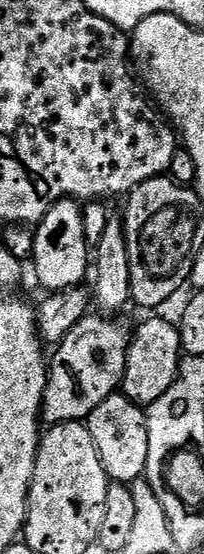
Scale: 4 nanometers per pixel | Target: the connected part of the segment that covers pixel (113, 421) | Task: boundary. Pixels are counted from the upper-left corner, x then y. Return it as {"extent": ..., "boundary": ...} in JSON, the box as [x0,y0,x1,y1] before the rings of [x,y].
{"extent":[87,393,149,485],"boundary":[[[118,393],[107,397],[107,401],[103,401],[89,414],[87,426],[91,441],[95,441],[99,461],[112,482],[131,485],[144,476],[149,444],[149,417],[146,408]]]}

